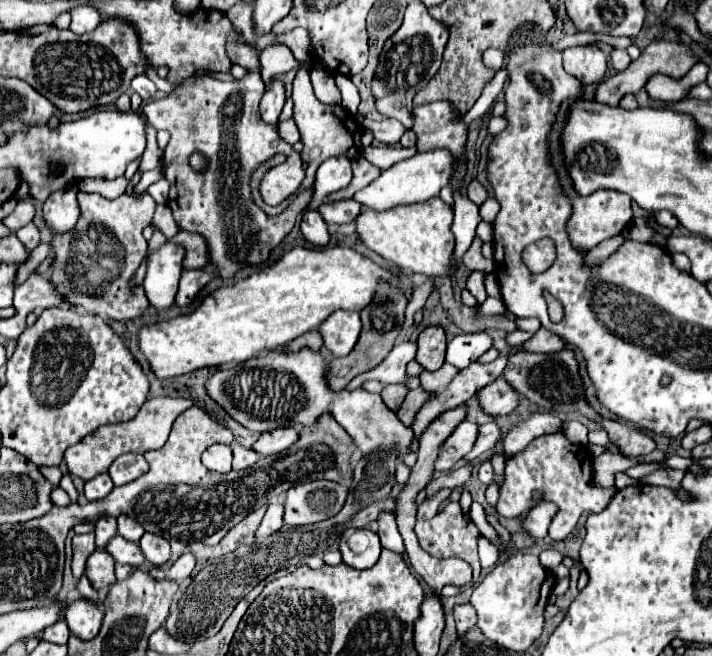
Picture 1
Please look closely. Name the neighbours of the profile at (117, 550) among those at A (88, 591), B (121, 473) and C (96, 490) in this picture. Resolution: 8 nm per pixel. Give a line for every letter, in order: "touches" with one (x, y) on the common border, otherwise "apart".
A: apart
B: apart
C: apart

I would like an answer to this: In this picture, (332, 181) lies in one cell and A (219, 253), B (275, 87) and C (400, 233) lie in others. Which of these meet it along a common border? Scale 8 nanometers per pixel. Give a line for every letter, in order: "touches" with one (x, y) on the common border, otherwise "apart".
A: touches (312, 196)
B: apart
C: apart

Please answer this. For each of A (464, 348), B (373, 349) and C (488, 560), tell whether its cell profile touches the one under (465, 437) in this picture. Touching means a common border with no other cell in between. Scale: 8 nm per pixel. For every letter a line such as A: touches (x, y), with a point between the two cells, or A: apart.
A: apart
B: apart
C: apart

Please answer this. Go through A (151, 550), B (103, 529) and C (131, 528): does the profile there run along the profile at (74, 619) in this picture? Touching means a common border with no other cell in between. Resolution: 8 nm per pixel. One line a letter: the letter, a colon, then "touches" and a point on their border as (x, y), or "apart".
A: apart
B: apart
C: apart

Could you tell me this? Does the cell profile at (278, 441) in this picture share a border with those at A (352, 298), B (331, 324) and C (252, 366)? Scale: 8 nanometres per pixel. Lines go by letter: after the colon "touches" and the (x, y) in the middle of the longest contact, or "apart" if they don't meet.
A: apart
B: apart
C: touches (278, 428)

